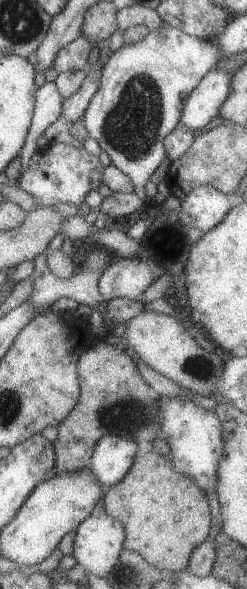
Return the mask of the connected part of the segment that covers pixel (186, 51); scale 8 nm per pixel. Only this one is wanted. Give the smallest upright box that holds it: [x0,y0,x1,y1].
[81,24,220,199]

